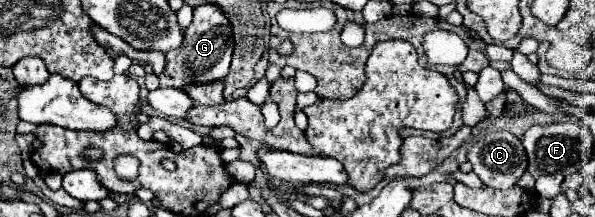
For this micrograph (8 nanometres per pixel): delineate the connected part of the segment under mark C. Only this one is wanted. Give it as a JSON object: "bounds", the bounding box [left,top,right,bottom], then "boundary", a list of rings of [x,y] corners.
{"bounds":[466,131,526,189],"boundary":[[[488,131],[482,139],[474,141],[474,145],[468,149],[466,159],[472,163],[474,173],[480,177],[480,181],[486,187],[492,189],[510,189],[516,185],[516,181],[522,177],[526,171],[526,151],[522,147],[522,141],[514,137],[508,131]]]}

